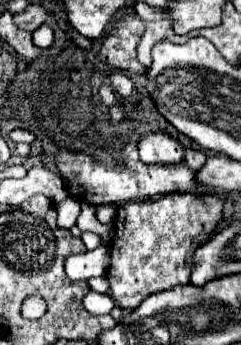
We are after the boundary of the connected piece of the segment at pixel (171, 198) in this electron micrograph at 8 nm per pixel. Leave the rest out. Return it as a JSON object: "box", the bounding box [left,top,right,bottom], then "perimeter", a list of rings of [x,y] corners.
{"box":[108,192,224,310],"perimeter":[[[198,192],[198,194],[168,194],[168,196],[158,196],[156,200],[136,200],[136,202],[126,202],[116,210],[114,218],[114,240],[110,246],[110,270],[108,270],[108,280],[112,284],[112,298],[120,308],[134,310],[142,304],[144,298],[148,298],[154,292],[190,284],[190,270],[192,270],[192,254],[194,250],[206,242],[218,222],[222,220],[224,214],[224,198],[218,196],[216,192]]]}

